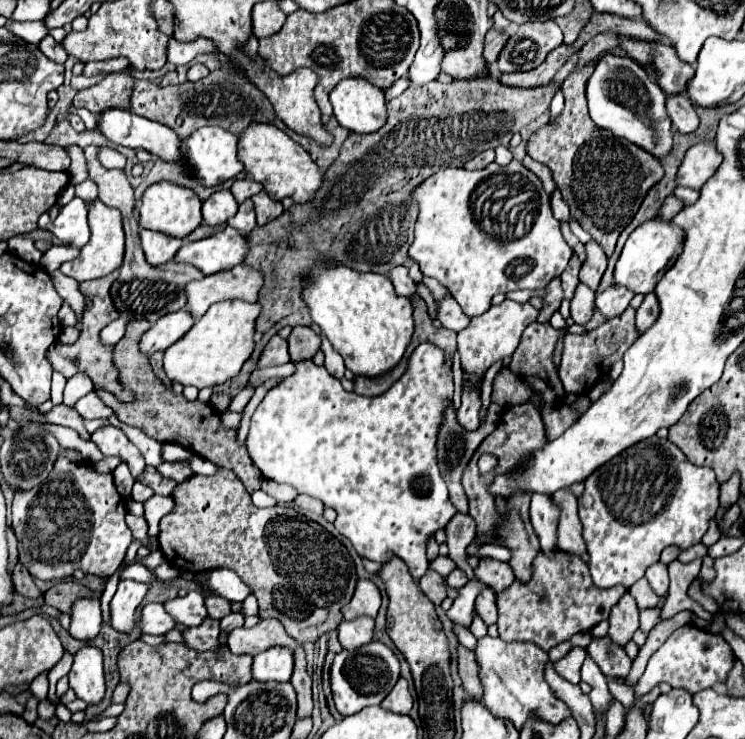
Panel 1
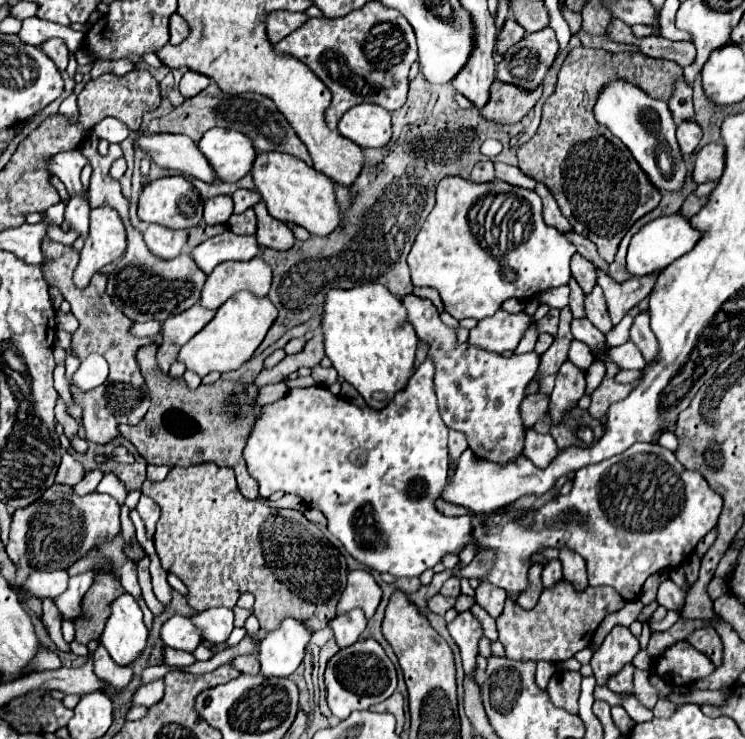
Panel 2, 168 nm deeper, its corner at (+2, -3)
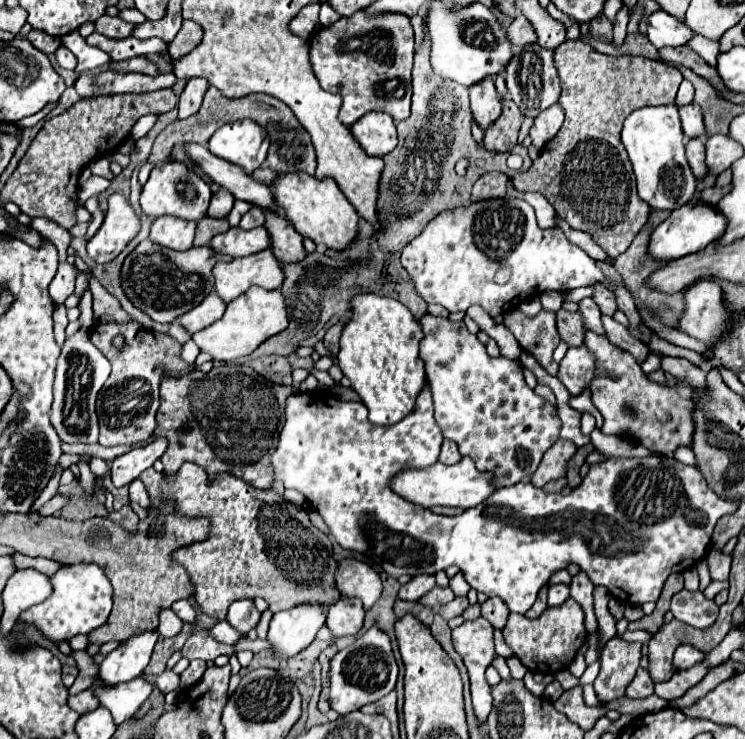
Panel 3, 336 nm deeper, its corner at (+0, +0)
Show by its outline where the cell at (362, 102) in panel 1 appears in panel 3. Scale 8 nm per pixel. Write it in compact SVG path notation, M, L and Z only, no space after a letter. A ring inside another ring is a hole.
M367 113L353 127L351 133L357 137L359 145L367 155L385 157L397 147L397 131L393 117L387 113Z

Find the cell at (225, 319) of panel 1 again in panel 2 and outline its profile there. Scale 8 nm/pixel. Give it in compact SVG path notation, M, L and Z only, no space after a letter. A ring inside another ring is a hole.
M237 292L221 308L217 308L213 320L179 350L177 360L199 378L207 376L209 372L233 372L253 356L275 318L277 308L267 298L257 298L251 292Z

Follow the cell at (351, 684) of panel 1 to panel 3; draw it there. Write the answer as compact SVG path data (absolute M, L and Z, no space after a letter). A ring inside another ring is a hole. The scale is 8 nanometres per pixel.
M371 627L367 633L357 637L351 645L341 649L331 661L331 709L339 715L361 709L367 703L375 703L395 689L397 661L393 657L389 637L379 629Z

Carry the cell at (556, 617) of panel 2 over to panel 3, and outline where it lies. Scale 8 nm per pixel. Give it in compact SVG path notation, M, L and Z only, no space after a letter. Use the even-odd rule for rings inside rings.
M569 597L561 607L549 607L543 617L537 617L535 621L527 619L525 615L519 617L517 613L509 615L507 627L503 629L505 643L515 651L519 661L531 671L531 673L543 673L543 675L553 675L575 659L579 647L583 645L587 633L583 629L583 611L575 601Z

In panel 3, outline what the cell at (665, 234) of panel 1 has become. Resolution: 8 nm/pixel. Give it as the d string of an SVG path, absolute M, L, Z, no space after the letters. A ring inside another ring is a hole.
M687 203L683 205L683 209L675 209L675 213L671 213L657 229L655 235L651 235L651 255L657 259L679 259L691 253L701 251L703 247L707 247L709 243L717 241L727 229L727 219L723 213L717 211L717 207L705 205L705 203Z

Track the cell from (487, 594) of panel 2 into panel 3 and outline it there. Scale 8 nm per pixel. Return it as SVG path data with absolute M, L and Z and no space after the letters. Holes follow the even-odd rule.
M491 597L485 603L481 603L481 615L495 629L503 629L507 623L507 617L509 617L509 609L507 609L507 605L503 605L503 601L499 601L497 597Z

